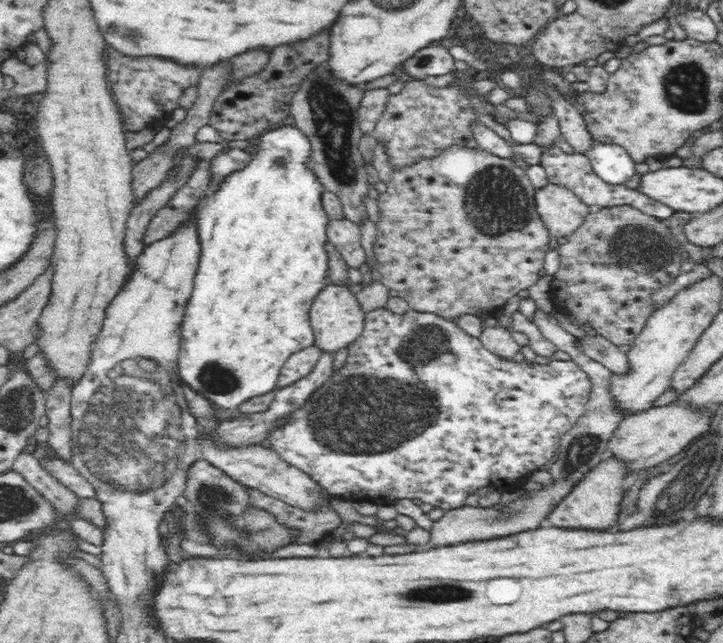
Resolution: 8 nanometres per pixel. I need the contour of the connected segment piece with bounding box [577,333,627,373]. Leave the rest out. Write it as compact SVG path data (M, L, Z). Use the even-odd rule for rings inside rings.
M600 333L577 338L581 351L592 360L603 364L612 373L623 373L627 369L627 356L613 341Z

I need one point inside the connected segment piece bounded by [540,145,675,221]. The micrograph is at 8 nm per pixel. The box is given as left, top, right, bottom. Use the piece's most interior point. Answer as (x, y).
(573, 171)

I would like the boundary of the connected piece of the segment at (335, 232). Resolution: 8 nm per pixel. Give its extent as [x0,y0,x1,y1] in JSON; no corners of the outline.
[325,216,363,269]

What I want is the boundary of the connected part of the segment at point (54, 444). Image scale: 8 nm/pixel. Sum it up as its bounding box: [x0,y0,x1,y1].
[45,380,73,463]

